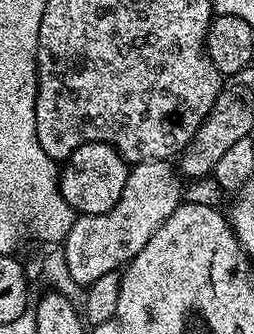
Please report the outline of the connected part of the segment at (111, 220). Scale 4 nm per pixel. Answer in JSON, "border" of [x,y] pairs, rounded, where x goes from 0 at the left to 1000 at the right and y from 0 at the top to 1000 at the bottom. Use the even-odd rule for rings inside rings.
{"border":[[[598,473],[591,485],[543,485],[512,506],[484,587],[469,587],[453,623],[437,623],[417,641],[327,641],[291,650],[280,695],[264,695],[248,728],[280,838],[307,859],[331,862],[390,838],[390,826],[421,826],[421,814],[441,808],[472,811],[508,787],[555,751],[563,731],[579,731],[579,719],[610,707],[626,671],[642,671],[642,659],[657,659],[657,647],[673,647],[673,635],[689,635],[689,623],[713,614],[713,545],[720,548],[717,524],[677,482]]]}

